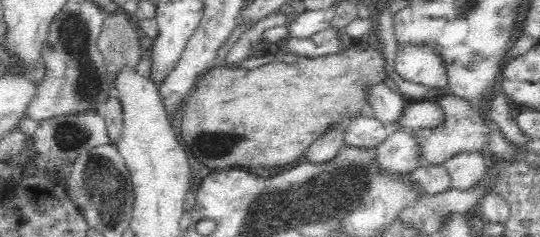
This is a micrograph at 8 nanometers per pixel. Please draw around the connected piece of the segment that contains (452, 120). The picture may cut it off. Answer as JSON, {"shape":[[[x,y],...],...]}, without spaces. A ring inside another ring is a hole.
{"shape":[[[445,91],[438,95],[441,109],[445,111],[445,122],[435,127],[416,128],[411,130],[418,150],[419,164],[428,164],[429,166],[441,166],[447,160],[457,156],[457,154],[473,154],[481,152],[486,144],[488,128],[480,114],[469,104],[467,99],[461,98],[452,92]]]}

